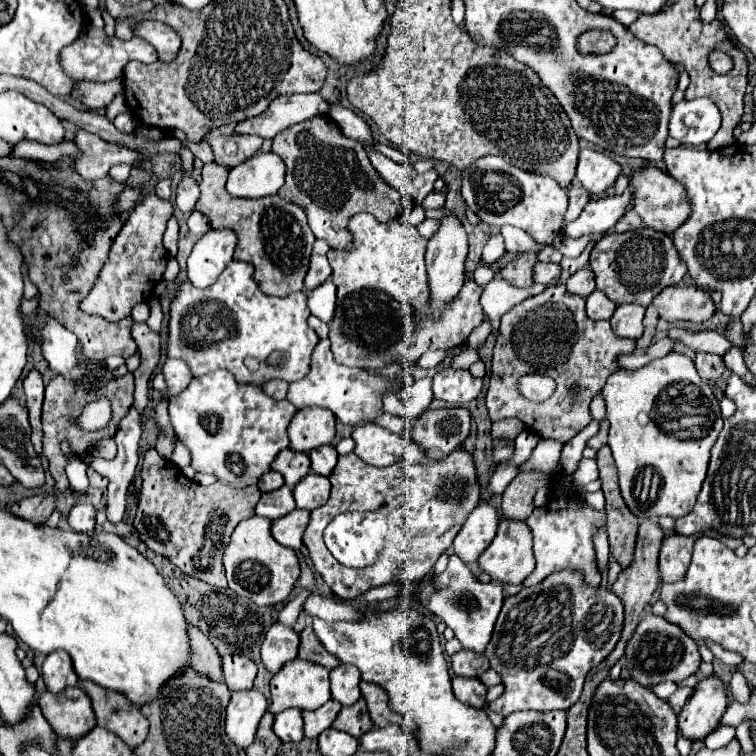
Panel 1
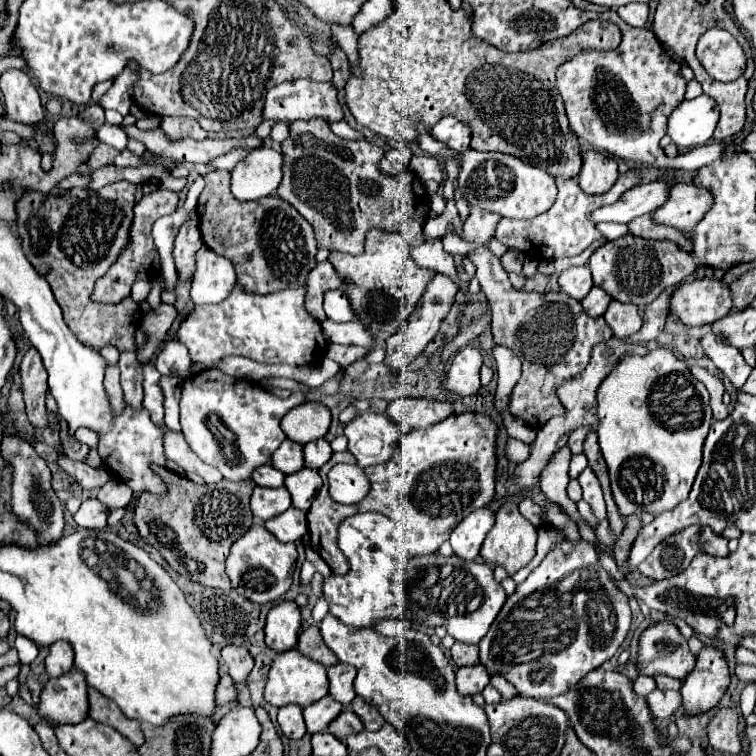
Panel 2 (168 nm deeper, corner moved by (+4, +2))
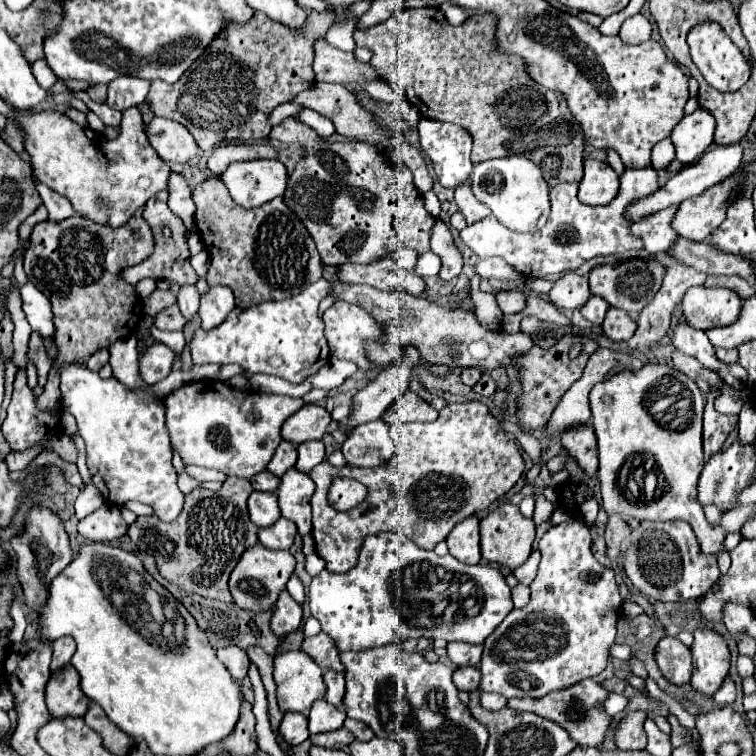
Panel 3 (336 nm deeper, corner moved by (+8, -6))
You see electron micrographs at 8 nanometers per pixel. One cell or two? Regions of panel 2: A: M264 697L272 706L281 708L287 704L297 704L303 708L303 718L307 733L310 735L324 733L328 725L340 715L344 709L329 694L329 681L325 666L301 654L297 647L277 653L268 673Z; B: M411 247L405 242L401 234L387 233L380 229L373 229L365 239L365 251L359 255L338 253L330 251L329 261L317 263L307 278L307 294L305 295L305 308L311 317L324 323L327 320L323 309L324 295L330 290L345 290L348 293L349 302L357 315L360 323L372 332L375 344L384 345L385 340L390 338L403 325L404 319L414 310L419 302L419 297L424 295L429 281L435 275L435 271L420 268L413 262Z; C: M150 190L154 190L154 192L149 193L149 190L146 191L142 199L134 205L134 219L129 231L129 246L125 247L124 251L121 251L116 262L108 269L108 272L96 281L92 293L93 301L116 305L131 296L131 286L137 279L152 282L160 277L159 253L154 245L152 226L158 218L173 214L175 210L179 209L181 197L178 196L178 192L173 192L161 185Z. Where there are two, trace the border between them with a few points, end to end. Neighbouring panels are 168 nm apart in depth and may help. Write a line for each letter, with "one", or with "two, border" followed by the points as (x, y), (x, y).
A: two, border (328, 693), (315, 702), (303, 708)
B: two, border (329, 260), (335, 271), (345, 282), (345, 289)
C: one

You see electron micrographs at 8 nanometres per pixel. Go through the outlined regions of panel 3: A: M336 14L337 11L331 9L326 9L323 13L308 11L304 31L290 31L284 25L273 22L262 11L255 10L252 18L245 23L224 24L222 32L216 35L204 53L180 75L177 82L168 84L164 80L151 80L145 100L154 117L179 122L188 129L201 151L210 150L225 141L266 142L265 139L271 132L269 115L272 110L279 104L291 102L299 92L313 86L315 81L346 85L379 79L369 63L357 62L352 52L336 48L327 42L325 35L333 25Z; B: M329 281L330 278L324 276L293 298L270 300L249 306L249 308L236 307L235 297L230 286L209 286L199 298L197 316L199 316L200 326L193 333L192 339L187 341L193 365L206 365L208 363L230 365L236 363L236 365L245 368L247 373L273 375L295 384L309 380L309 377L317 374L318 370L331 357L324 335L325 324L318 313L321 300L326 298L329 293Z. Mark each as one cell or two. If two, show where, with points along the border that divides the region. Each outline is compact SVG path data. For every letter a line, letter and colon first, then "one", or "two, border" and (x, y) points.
A: two, border (324, 37), (318, 36), (312, 41), (312, 68), (315, 80)
B: two, border (235, 306), (218, 325), (209, 329), (204, 329), (200, 326)

